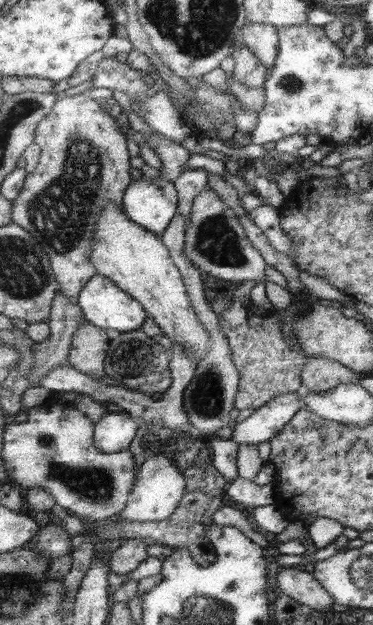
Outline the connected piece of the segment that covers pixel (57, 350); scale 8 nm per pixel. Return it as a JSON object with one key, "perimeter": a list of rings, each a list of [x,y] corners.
{"perimeter":[[[59,290],[49,313],[49,338],[33,345],[36,356],[36,369],[31,373],[31,387],[39,386],[39,378],[47,376],[47,372],[68,363],[75,332],[81,328],[85,320],[82,307],[69,301],[65,293]]]}

